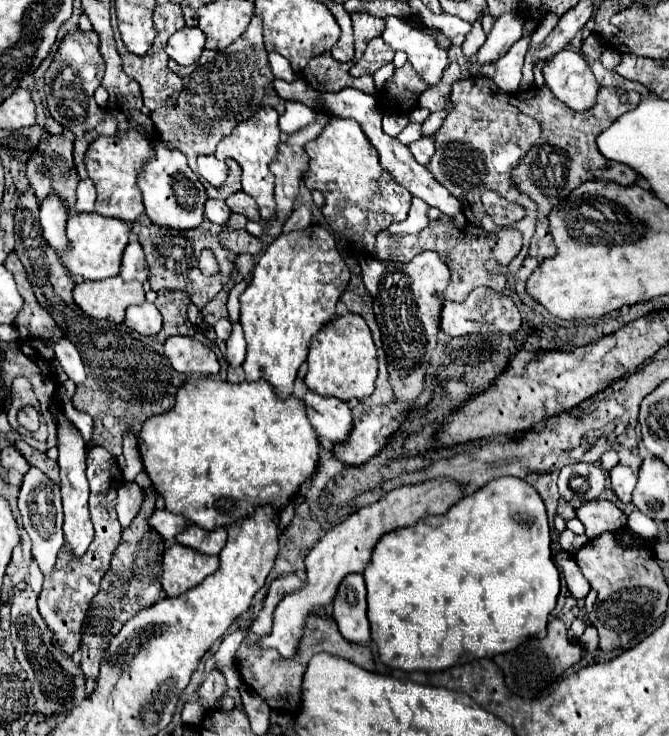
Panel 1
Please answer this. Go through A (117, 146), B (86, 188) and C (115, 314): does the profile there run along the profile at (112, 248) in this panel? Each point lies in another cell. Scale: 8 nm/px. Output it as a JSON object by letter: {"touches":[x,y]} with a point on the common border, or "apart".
{"A":{"touches":[112,217]},"B":{"touches":[82,212]},"C":{"touches":[96,280]}}

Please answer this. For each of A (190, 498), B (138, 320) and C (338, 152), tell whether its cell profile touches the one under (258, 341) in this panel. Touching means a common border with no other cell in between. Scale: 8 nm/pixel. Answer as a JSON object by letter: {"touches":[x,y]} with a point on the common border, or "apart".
{"A":{"touches":[271,386]},"B":"apart","C":{"touches":[332,232]}}

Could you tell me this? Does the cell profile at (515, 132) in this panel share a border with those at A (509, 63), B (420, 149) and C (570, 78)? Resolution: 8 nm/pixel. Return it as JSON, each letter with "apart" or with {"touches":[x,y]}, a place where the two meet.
{"A":{"touches":[500,87]},"B":{"touches":[434,149]},"C":"apart"}

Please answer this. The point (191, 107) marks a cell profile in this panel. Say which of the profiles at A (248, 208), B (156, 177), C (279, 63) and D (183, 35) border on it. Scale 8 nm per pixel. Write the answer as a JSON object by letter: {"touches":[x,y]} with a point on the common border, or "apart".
{"A":{"touches":[232,194]},"B":{"touches":[187,164]},"C":{"touches":[270,66]},"D":{"touches":[187,65]}}

